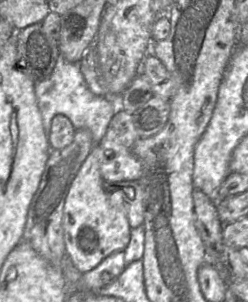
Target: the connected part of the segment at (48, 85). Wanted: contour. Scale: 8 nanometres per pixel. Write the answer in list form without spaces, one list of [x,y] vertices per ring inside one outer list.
[[[59,55],[51,75],[46,80],[35,83],[35,94],[47,138],[52,119],[58,114],[63,114],[75,129],[88,129],[95,146],[104,137],[114,113],[118,110],[117,104],[110,97],[97,96],[89,90],[81,73],[80,63],[68,62],[62,55]]]

